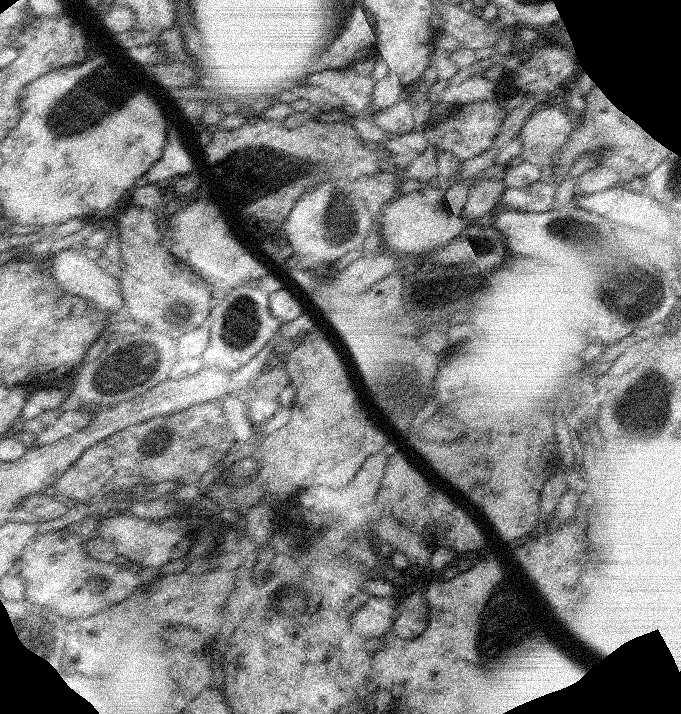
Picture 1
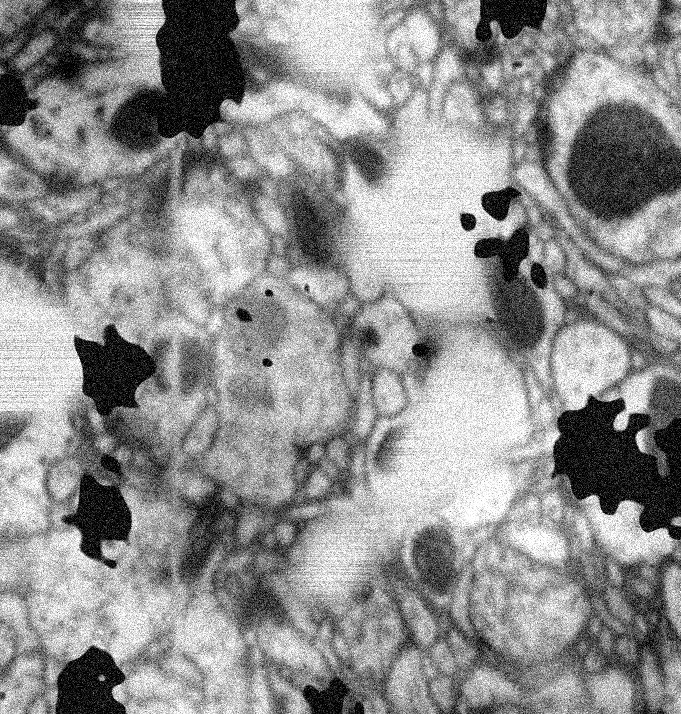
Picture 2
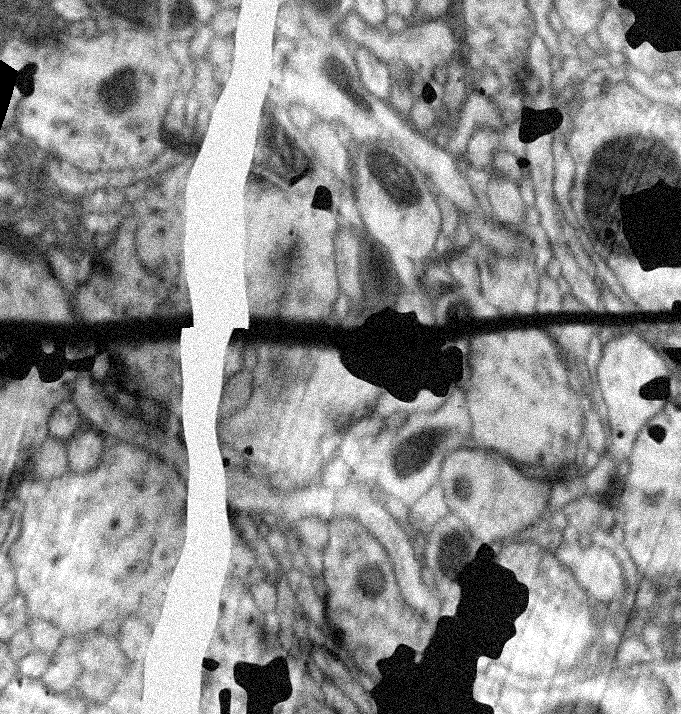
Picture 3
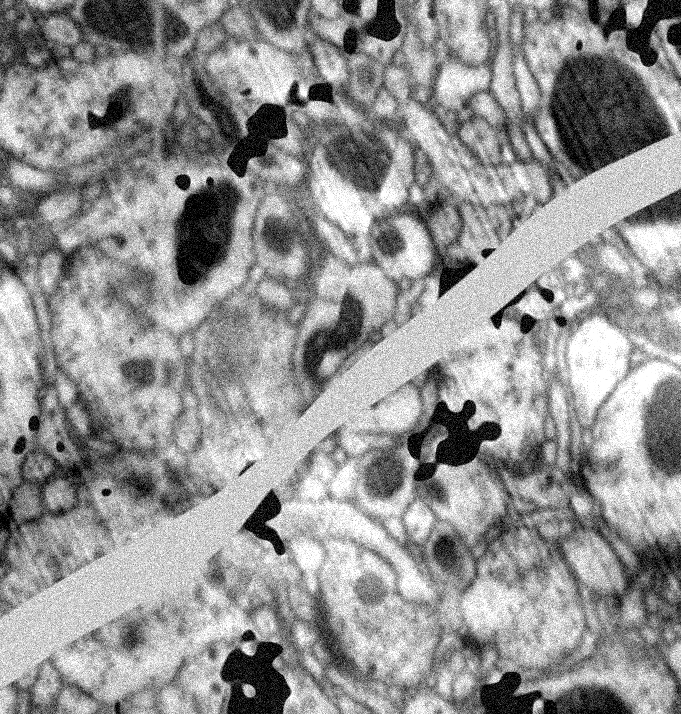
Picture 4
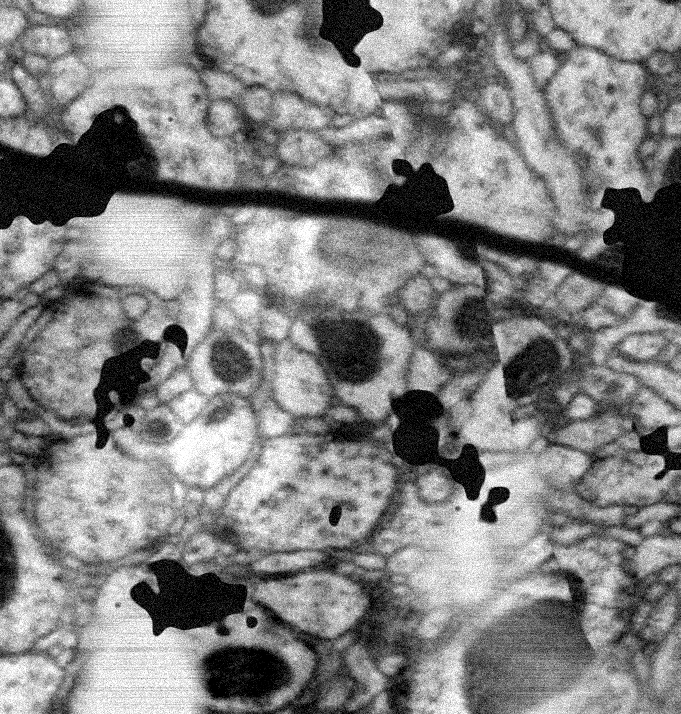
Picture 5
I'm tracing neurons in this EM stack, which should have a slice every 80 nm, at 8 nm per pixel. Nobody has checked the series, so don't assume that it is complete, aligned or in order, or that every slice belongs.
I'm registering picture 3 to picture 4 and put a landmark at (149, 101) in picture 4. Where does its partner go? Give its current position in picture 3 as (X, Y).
(149, 86)

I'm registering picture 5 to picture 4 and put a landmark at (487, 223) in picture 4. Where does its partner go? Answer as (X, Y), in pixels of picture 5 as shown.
(435, 526)

